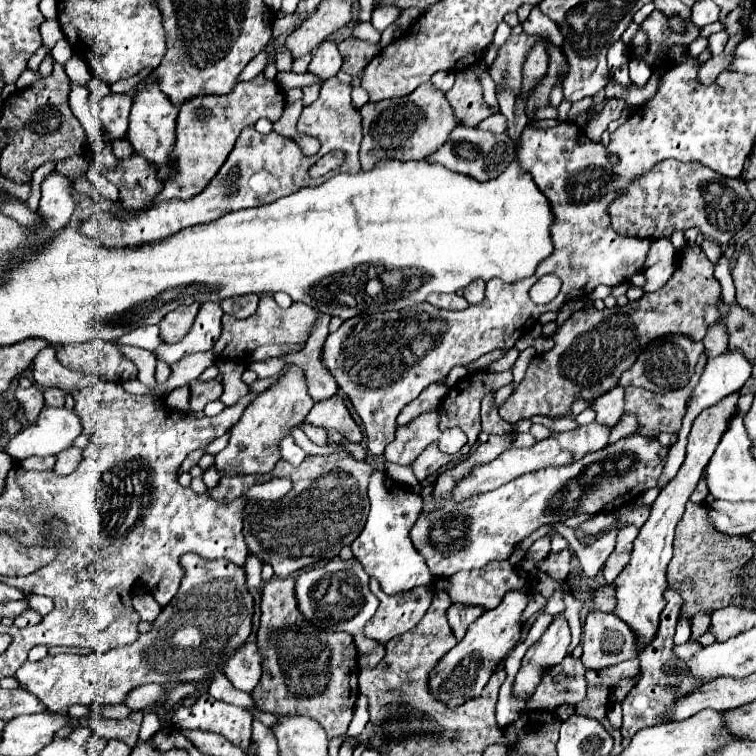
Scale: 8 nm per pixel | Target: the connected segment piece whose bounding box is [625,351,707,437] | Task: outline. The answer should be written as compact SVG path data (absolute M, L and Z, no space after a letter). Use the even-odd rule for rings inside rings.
M704 351L699 357L699 361L696 365L695 373L689 381L687 387L683 389L675 389L675 391L669 391L669 393L663 393L663 395L657 395L657 393L651 393L647 389L639 389L639 387L627 387L625 389L625 411L627 413L635 413L637 419L639 419L639 433L647 435L647 437L655 437L657 433L661 431L667 431L671 435L677 435L679 429L681 429L681 421L685 417L685 411L687 411L687 401L691 397L691 391L695 389L695 385L699 383L701 374L707 362L707 355Z

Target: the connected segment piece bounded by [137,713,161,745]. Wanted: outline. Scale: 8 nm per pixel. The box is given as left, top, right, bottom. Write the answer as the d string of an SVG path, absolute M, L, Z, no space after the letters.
M147 713L145 719L143 719L143 725L141 725L141 733L139 733L139 741L137 741L137 745L139 745L141 741L147 741L153 733L157 733L159 727L161 727L161 725L159 725L157 715L155 715L155 713Z

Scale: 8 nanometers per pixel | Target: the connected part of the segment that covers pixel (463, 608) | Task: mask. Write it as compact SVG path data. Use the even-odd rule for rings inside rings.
M453 603L449 607L447 619L449 619L449 625L451 625L457 641L461 641L465 637L465 627L469 623L473 623L481 613L483 613L481 605L457 605L457 603Z

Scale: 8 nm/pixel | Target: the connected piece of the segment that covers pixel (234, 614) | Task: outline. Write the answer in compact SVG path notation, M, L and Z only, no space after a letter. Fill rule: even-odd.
M197 555L181 557L181 565L185 565L185 577L177 595L171 599L167 607L161 609L159 617L155 619L155 627L139 635L137 641L131 645L113 647L103 655L87 653L87 655L73 655L73 653L59 653L47 655L45 659L31 663L25 661L21 669L15 673L21 687L41 697L49 711L67 711L71 705L119 705L125 697L145 683L187 683L187 681L207 681L213 673L221 671L227 659L243 647L247 637L251 635L251 617L253 617L253 597L245 585L245 569L227 561L227 559L199 559Z

